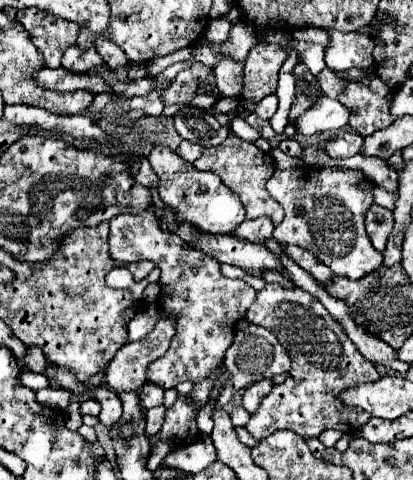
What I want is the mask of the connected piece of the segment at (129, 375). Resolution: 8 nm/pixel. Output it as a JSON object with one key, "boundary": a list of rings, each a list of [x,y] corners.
{"boundary":[[[158,305],[158,323],[146,339],[124,345],[108,365],[106,383],[116,391],[136,391],[146,383],[146,367],[166,353],[174,337],[174,319],[162,315]]]}

